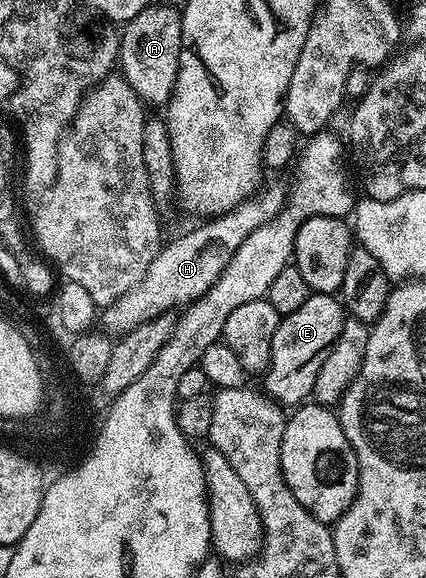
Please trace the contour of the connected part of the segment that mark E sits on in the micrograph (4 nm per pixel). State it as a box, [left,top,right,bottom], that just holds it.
[263,292,346,408]

